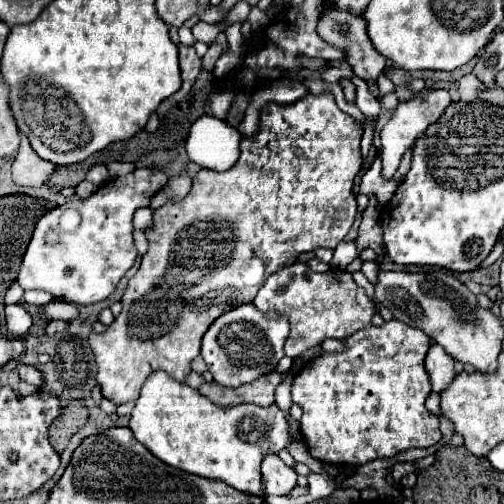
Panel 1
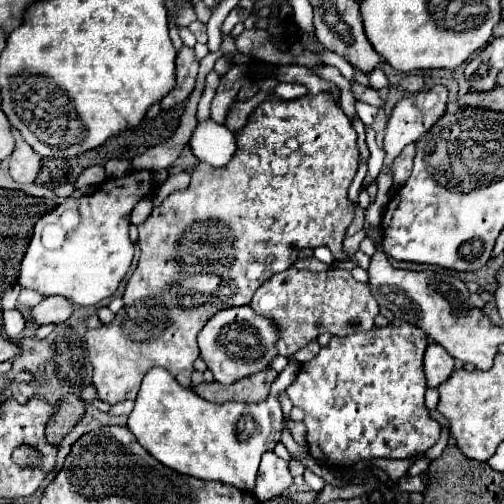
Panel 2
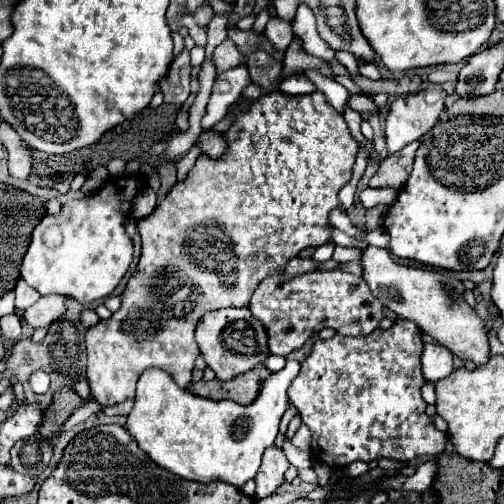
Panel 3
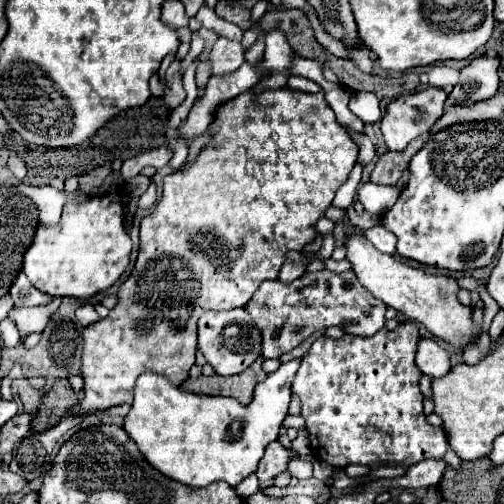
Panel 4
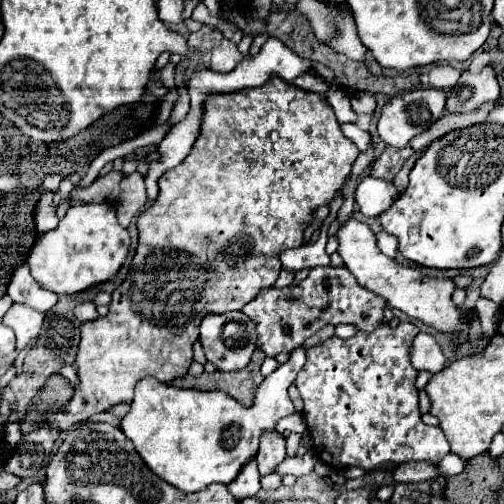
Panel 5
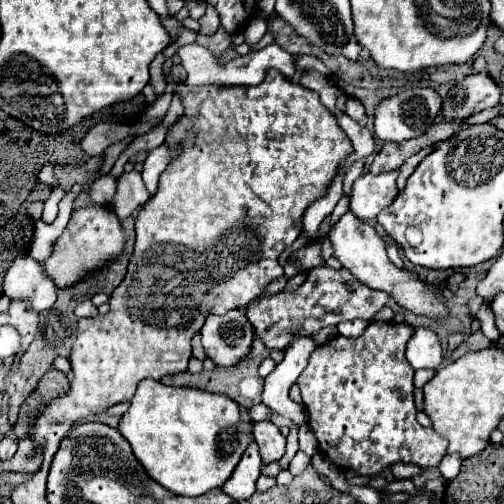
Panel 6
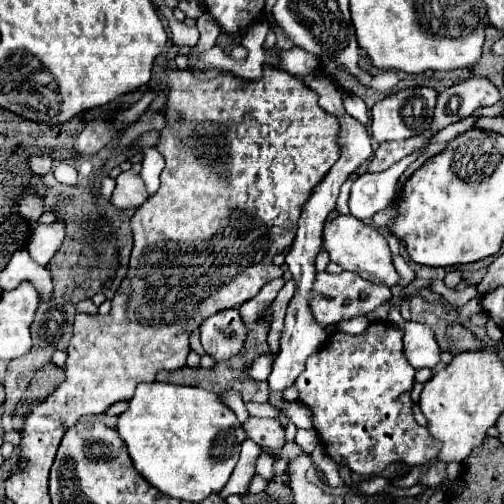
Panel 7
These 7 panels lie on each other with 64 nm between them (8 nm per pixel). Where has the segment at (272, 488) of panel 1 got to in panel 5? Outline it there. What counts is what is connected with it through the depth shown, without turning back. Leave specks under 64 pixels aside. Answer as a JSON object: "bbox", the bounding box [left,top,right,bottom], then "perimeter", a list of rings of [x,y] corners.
{"bbox":[258,432,286,476],"perimeter":[[[262,432],[258,448],[258,470],[262,476],[270,474],[286,456],[286,438],[274,432]]]}

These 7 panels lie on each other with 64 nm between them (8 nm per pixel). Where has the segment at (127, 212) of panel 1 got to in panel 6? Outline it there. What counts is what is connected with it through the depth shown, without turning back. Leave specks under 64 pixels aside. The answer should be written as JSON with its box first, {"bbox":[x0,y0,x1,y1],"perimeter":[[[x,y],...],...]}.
{"bbox":[42,206,126,288],"perimeter":[[[96,206],[80,208],[80,210],[72,212],[72,218],[70,218],[62,238],[56,242],[52,256],[46,262],[42,262],[42,268],[54,280],[56,286],[60,286],[60,288],[72,286],[78,280],[86,278],[92,270],[98,270],[112,258],[120,256],[124,242],[126,242],[126,236],[112,210],[96,208]]]}

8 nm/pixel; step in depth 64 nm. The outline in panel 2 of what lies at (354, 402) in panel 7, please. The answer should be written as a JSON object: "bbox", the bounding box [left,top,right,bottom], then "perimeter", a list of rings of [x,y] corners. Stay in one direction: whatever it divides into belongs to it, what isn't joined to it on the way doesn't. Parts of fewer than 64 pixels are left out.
{"bbox":[286,320,440,466],"perimeter":[[[392,320],[386,328],[372,328],[350,336],[332,336],[328,346],[302,364],[294,384],[286,388],[294,406],[304,410],[308,428],[308,452],[322,466],[350,466],[374,458],[412,458],[430,450],[440,438],[440,424],[430,418],[424,404],[426,380],[422,372],[422,356],[426,350],[426,334],[404,320]]]}

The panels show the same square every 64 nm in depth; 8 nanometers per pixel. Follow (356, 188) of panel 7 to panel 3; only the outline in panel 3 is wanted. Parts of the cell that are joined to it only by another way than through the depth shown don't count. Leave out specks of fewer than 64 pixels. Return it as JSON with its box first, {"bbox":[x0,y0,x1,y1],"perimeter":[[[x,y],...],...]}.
{"bbox":[358,188,398,210],"perimeter":[[[364,188],[358,196],[358,200],[364,204],[366,210],[376,208],[376,206],[392,206],[398,196],[398,190],[394,188]]]}

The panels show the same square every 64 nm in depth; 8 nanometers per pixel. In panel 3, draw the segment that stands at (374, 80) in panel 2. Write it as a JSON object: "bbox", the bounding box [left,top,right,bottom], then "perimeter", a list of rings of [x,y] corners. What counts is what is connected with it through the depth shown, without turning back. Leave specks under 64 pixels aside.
{"bbox":[358,60,382,80],"perimeter":[[[358,60],[358,70],[360,70],[360,74],[362,74],[362,76],[366,76],[366,78],[372,78],[372,80],[382,78],[382,76],[380,76],[380,72],[378,72],[378,68],[376,68],[376,64],[372,64],[372,62]]]}

